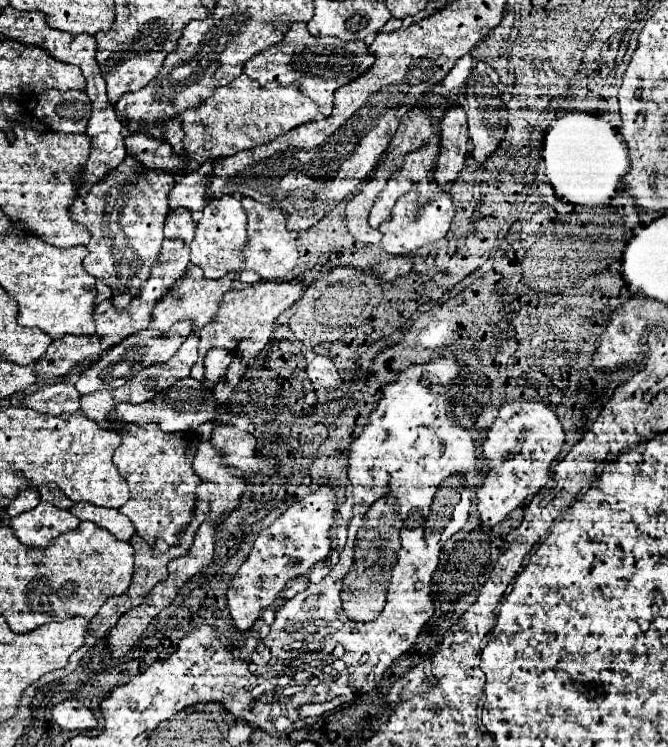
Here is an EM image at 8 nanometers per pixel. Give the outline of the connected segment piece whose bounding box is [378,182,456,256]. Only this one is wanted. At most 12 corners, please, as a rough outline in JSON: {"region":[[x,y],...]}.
{"region":[[434,182],[418,206],[416,190],[378,228],[388,254],[412,254],[446,236],[454,218],[452,194]]}

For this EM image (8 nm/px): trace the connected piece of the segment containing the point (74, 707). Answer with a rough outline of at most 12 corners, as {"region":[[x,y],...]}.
{"region":[[80,700],[52,708],[62,730],[94,730],[98,720]]}

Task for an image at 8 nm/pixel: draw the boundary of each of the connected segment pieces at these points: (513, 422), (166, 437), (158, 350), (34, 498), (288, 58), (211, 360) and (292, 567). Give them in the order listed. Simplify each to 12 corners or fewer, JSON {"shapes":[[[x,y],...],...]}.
{"shapes":[[[544,402],[500,406],[475,503],[496,526],[546,486],[564,444]],[[128,424],[120,512],[152,548],[194,518],[196,434]],[[190,320],[160,338],[142,334],[110,348],[76,382],[78,392],[112,390],[138,370],[170,360]],[[22,488],[10,502],[8,514],[18,516],[36,508],[38,488]],[[290,24],[250,58],[258,84],[298,84],[324,116],[374,64],[366,42]],[[210,348],[204,366],[206,382],[214,386],[228,370],[232,354]],[[320,488],[260,532],[226,594],[250,630],[286,582],[330,552],[336,494]]]}

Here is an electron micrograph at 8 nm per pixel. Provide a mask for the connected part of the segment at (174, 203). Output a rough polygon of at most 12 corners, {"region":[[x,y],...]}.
{"region":[[212,162],[182,174],[168,194],[170,212],[206,206]]}

